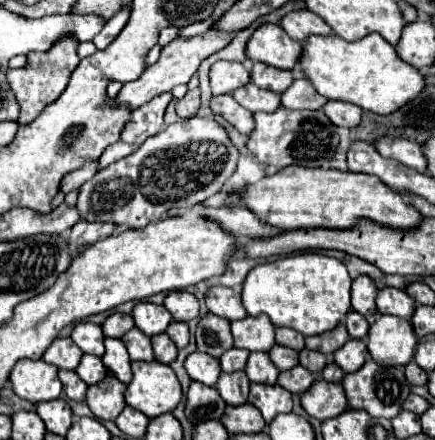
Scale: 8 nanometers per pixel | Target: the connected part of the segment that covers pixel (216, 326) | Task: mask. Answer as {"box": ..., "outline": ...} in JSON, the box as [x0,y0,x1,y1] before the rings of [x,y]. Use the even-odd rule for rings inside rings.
{"box":[196,313,232,357],"outline":[[[208,313],[198,321],[196,345],[198,345],[198,351],[208,353],[212,357],[220,357],[226,349],[232,347],[230,323],[226,319],[220,319],[218,315]]]}

